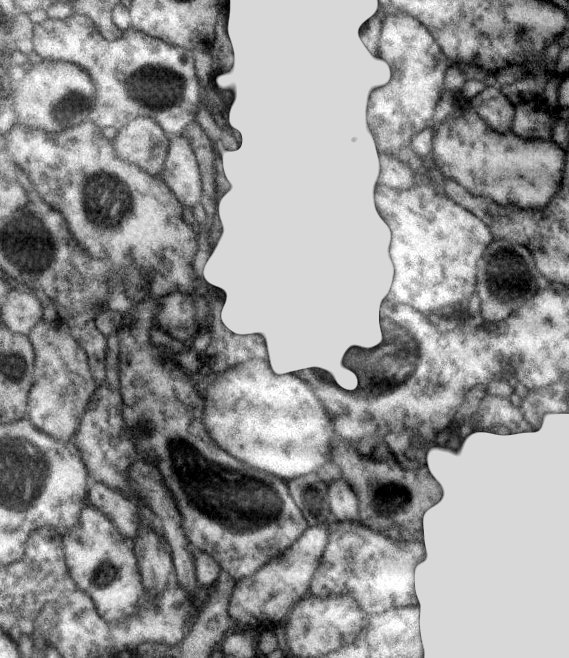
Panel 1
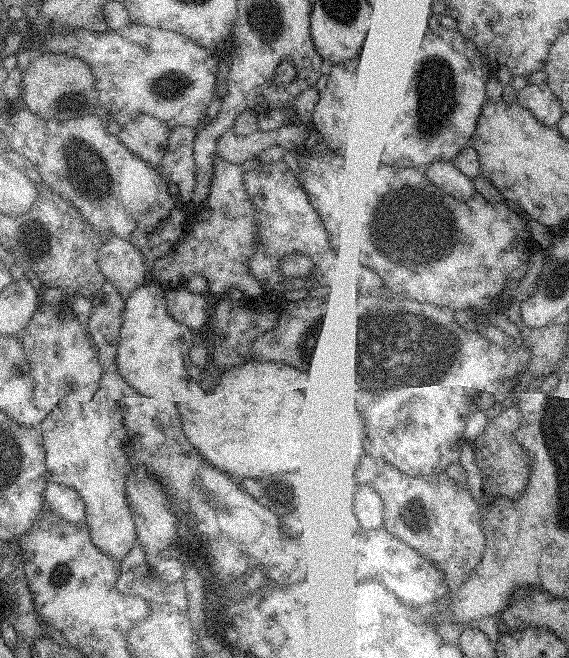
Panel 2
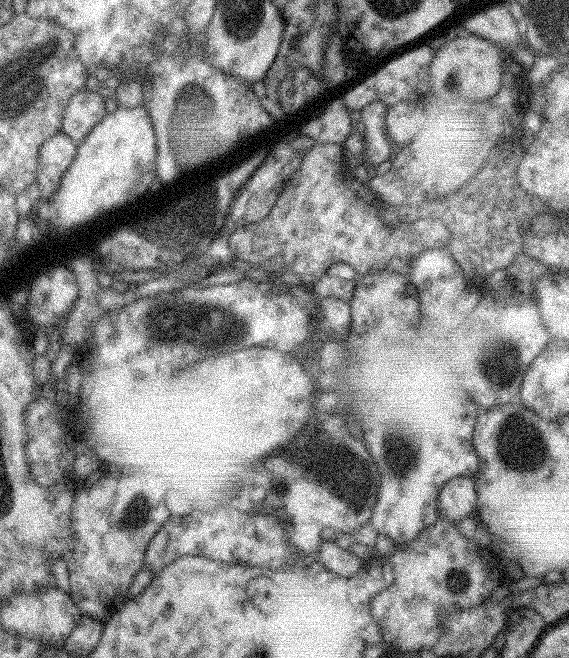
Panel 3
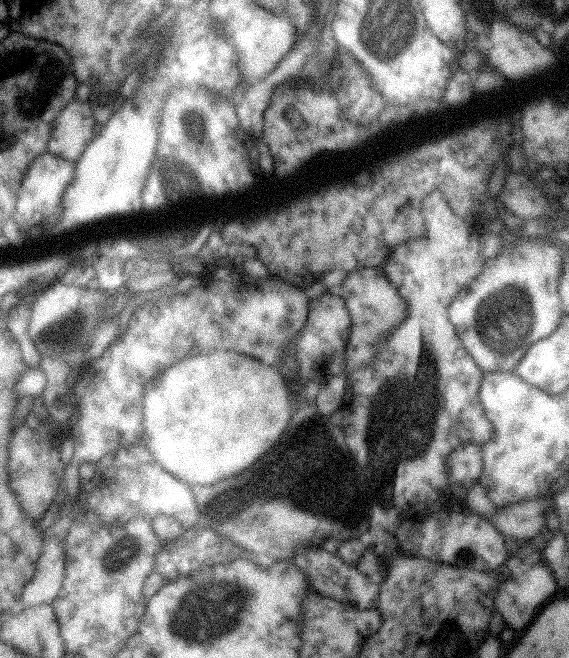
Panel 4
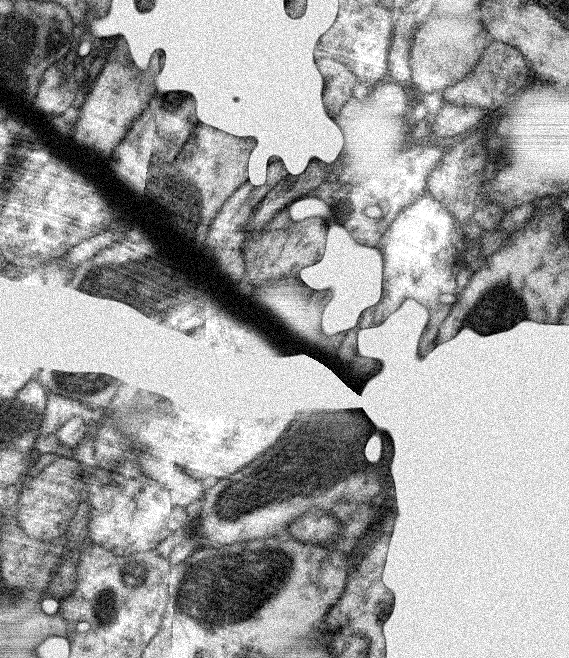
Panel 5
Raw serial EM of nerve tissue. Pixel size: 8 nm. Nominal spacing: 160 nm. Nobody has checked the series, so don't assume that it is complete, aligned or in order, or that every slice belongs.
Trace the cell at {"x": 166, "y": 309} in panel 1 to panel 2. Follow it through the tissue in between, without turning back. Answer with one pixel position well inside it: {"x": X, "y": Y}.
{"x": 193, "y": 310}

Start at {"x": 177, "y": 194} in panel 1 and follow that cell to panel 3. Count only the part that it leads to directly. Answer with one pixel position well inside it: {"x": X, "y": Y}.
{"x": 377, "y": 150}

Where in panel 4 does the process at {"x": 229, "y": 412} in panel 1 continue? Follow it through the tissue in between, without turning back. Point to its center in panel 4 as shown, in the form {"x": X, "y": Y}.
{"x": 203, "y": 420}

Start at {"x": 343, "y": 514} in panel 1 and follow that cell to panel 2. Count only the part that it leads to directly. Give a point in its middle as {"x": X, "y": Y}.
{"x": 366, "y": 506}

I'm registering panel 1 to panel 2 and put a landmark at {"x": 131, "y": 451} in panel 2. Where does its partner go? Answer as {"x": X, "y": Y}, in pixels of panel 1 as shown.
{"x": 177, "y": 454}

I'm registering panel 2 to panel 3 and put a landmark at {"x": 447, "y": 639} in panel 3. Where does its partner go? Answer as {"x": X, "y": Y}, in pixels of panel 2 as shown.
{"x": 71, "y": 640}

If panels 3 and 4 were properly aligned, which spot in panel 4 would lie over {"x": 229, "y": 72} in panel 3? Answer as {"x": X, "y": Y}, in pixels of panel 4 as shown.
{"x": 213, "y": 89}

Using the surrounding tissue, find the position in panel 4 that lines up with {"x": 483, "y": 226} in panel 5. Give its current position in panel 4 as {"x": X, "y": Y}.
{"x": 488, "y": 201}

